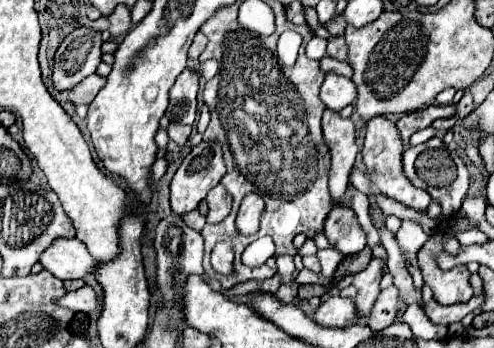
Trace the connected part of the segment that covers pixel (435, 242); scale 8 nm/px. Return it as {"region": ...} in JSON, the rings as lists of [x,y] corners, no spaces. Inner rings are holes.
{"region":[[[455,215],[455,219],[445,227],[445,231],[435,233],[419,251],[419,265],[423,271],[423,281],[433,289],[433,297],[441,305],[455,305],[469,301],[473,297],[473,287],[469,285],[469,269],[465,265],[453,267],[451,271],[441,271],[435,263],[435,253],[443,251],[443,241],[459,229],[473,229],[475,223],[465,215]]]}

